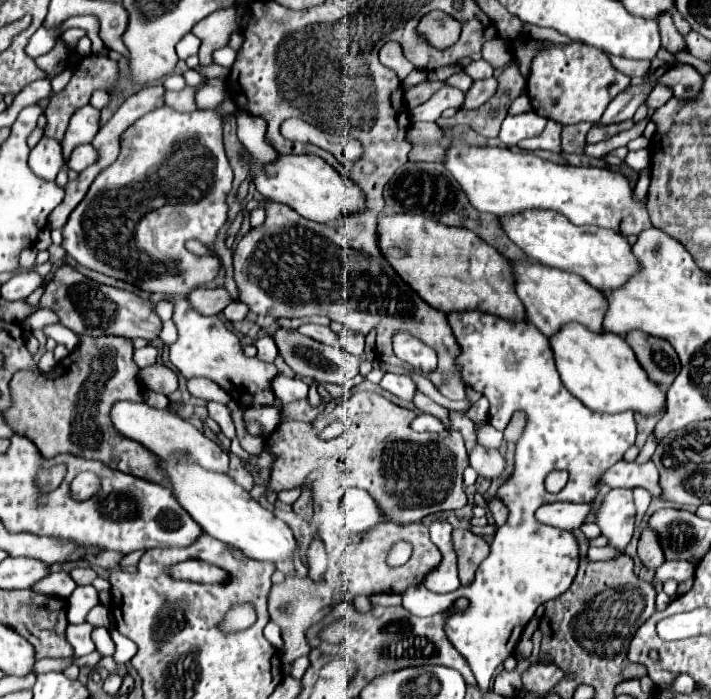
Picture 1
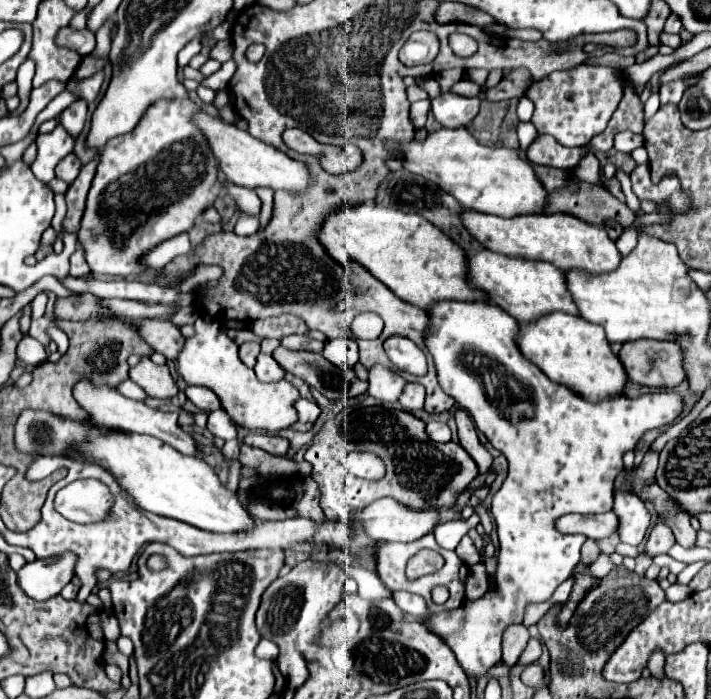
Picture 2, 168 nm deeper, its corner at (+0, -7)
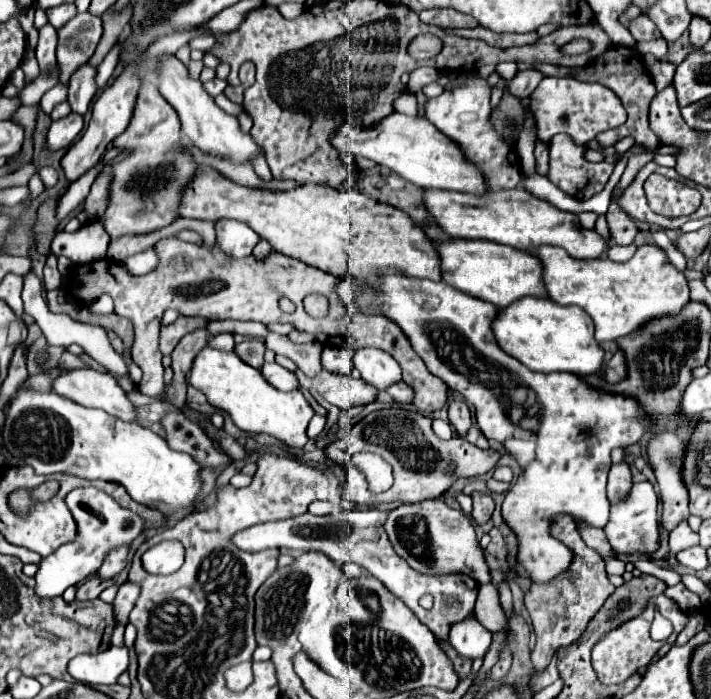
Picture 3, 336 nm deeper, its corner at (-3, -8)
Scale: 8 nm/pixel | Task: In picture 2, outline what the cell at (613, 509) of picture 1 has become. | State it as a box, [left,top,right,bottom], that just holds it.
[614,490,650,546]

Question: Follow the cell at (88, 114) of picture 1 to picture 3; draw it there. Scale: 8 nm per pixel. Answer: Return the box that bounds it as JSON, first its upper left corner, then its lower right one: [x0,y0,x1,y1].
[69,63,97,115]

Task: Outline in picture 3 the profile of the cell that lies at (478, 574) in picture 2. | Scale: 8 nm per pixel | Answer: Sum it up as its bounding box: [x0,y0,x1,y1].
[475,583,511,637]

